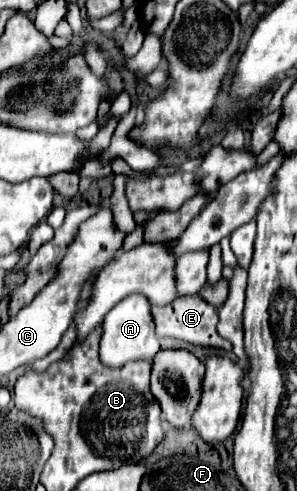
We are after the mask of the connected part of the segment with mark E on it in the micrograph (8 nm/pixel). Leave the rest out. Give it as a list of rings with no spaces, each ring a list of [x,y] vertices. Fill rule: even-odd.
[[[194,294],[194,296],[178,296],[168,306],[154,306],[152,316],[154,316],[154,324],[156,324],[156,334],[160,338],[176,338],[176,340],[184,340],[184,342],[190,342],[190,344],[232,350],[232,344],[226,338],[222,338],[218,334],[218,330],[216,330],[218,316],[216,316],[214,308],[198,294]]]

